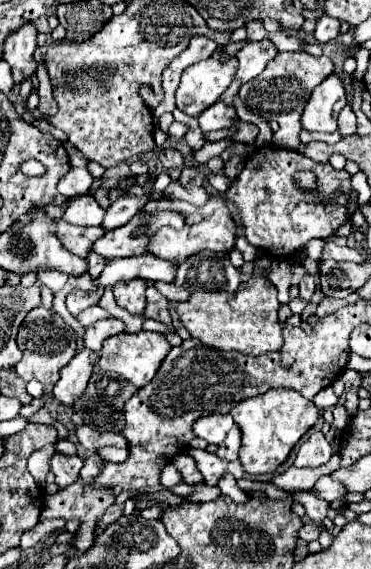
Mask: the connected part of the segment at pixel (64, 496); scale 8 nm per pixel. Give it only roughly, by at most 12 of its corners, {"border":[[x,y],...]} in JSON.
{"border":[[99,453],[85,459],[81,481],[47,497],[39,521],[79,519],[73,541],[93,545],[97,521],[115,503],[113,487],[95,485]]}

